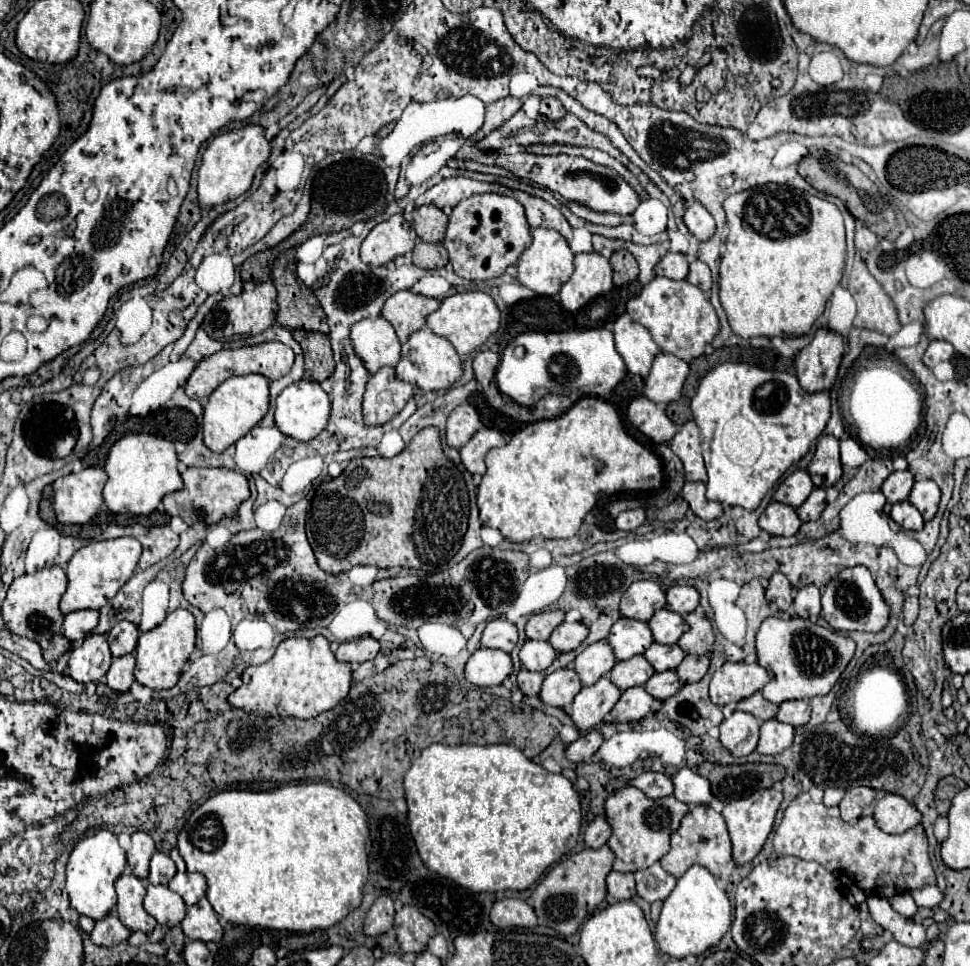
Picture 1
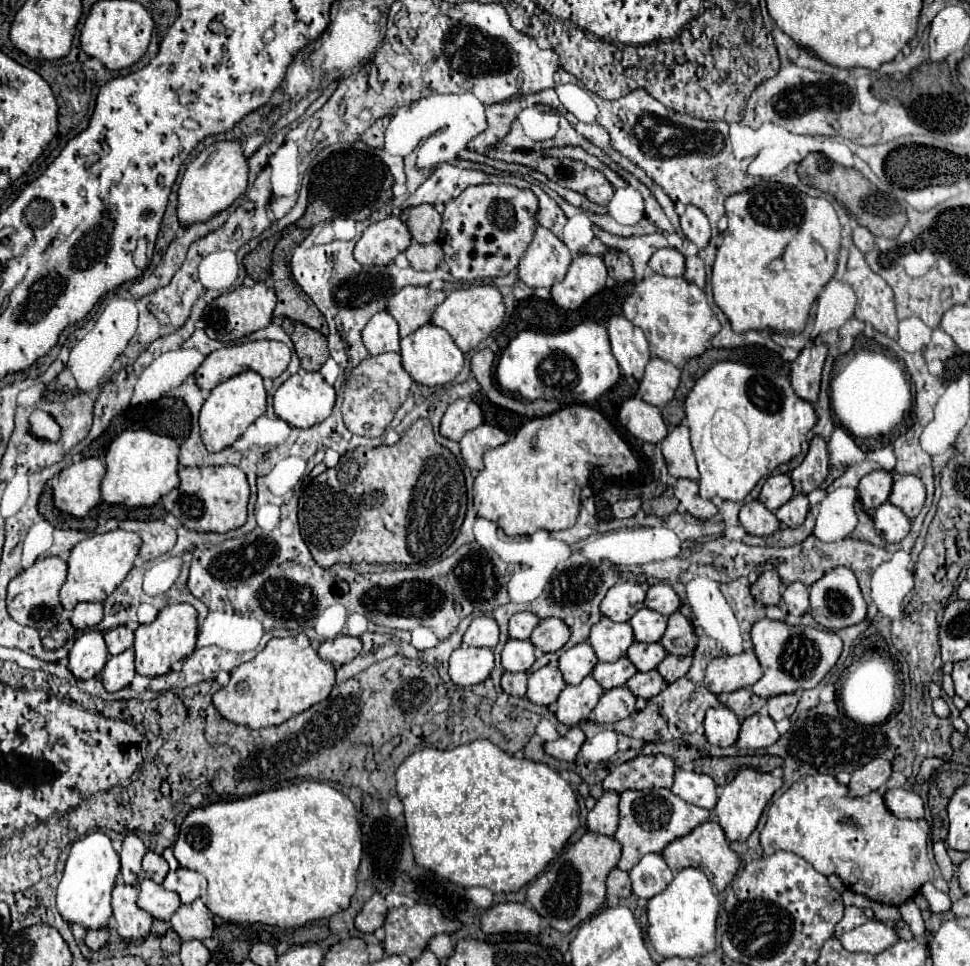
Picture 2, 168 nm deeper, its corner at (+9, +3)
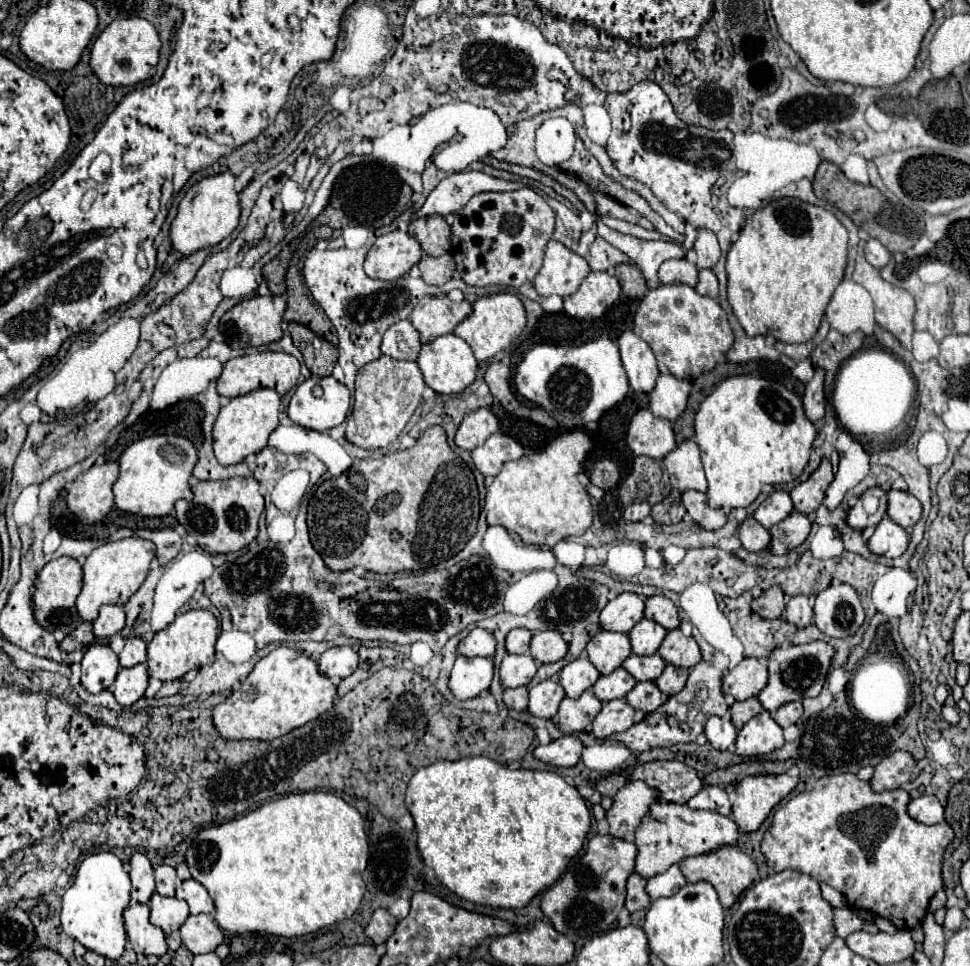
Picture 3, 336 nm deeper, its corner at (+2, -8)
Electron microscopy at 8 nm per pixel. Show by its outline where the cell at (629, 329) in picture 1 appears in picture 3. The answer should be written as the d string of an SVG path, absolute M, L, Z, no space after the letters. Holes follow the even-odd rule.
M624 331L618 339L618 345L630 387L638 393L650 393L658 377L656 357L652 349L644 339L634 335L632 331Z

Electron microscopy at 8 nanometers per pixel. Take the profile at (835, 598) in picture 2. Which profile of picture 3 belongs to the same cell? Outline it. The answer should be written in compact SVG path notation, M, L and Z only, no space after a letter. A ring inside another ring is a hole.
M834 581L816 595L814 625L828 637L850 637L864 625L864 609L852 585Z

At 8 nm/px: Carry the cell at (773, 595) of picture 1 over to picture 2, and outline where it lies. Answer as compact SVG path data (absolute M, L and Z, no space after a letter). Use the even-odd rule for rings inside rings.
M769 570L763 572L757 582L751 586L751 594L755 600L763 602L765 606L777 606L781 602L781 578L777 572Z

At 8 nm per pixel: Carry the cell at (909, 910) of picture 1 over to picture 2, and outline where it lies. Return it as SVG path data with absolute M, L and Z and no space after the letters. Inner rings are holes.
M907 900L905 904L901 904L901 918L907 922L914 937L923 936L923 932L926 930L925 922L921 918L921 910L915 906L913 900Z

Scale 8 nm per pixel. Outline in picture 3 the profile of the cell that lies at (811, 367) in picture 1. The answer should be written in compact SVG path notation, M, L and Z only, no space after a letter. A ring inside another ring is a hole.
M816 369L812 381L806 383L806 391L804 391L804 397L802 397L802 401L804 401L804 411L806 411L806 415L808 415L808 419L810 419L812 423L824 419L825 416L824 407L826 406L826 399L824 387L822 387L824 376L824 369Z

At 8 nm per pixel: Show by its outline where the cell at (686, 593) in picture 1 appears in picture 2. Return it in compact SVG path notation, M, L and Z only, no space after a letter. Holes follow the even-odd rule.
M655 584L647 590L647 598L645 598L645 606L663 614L663 616L671 616L673 612L679 610L681 600L677 596L677 592L669 586L669 584Z

